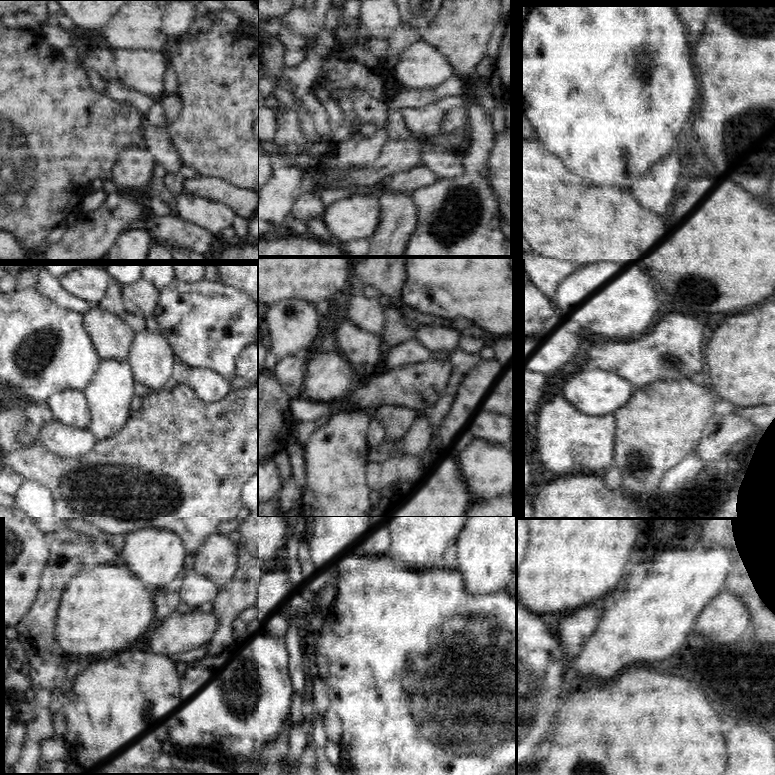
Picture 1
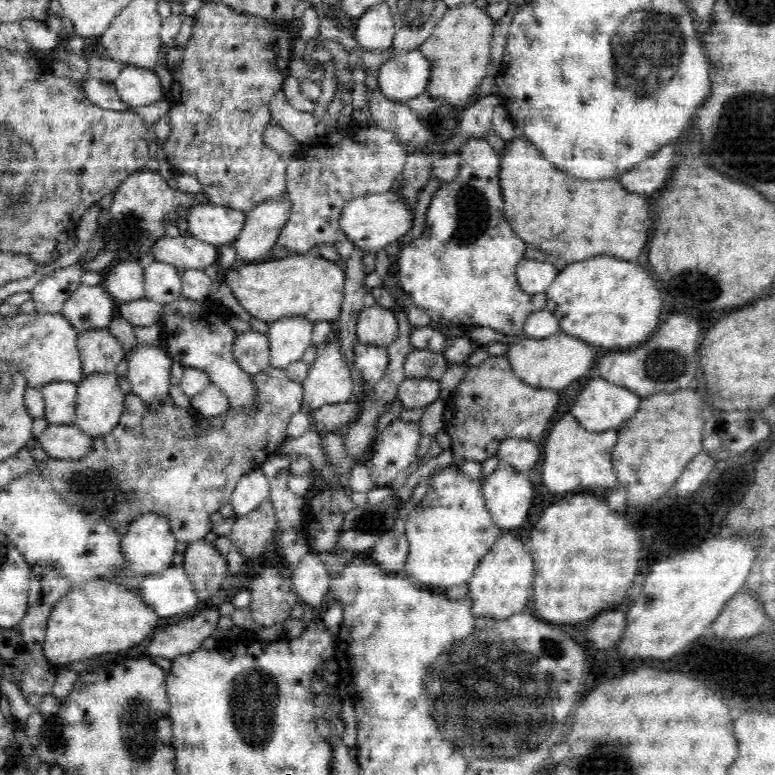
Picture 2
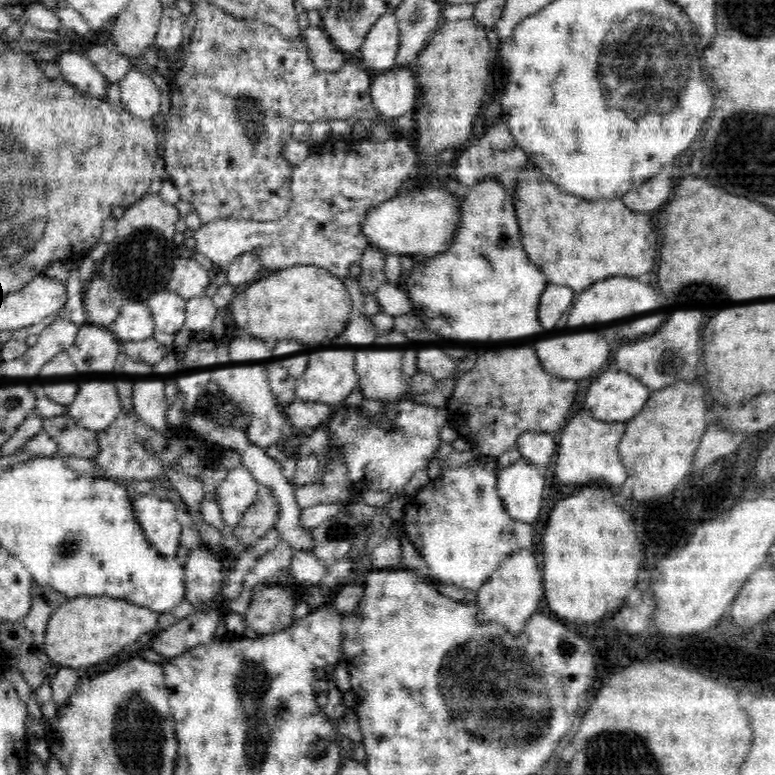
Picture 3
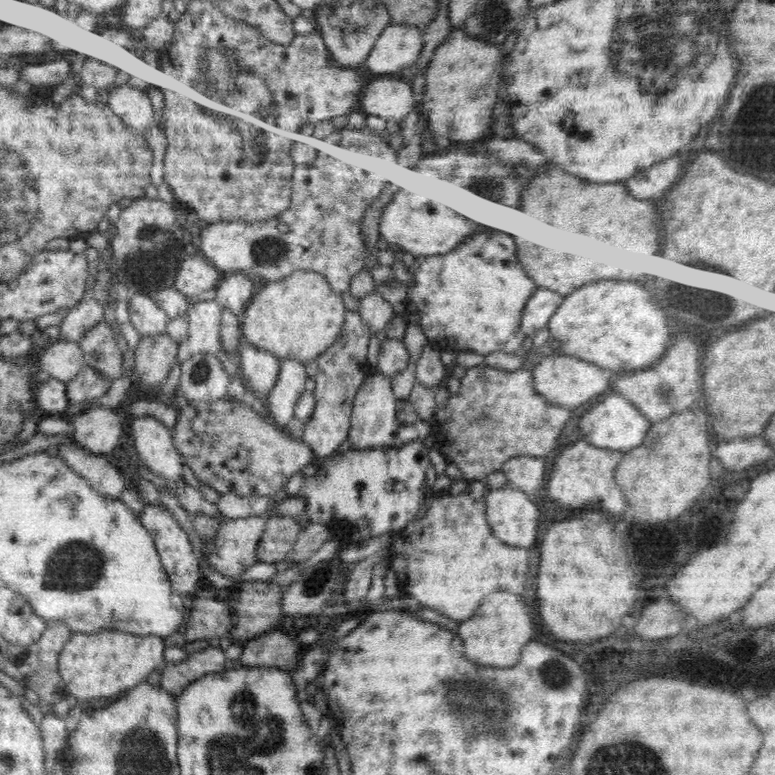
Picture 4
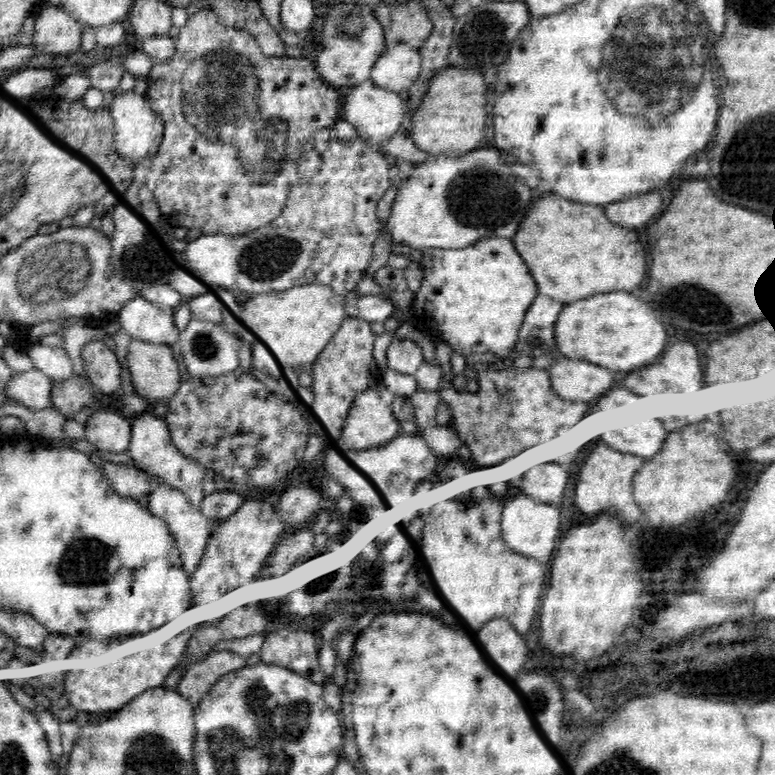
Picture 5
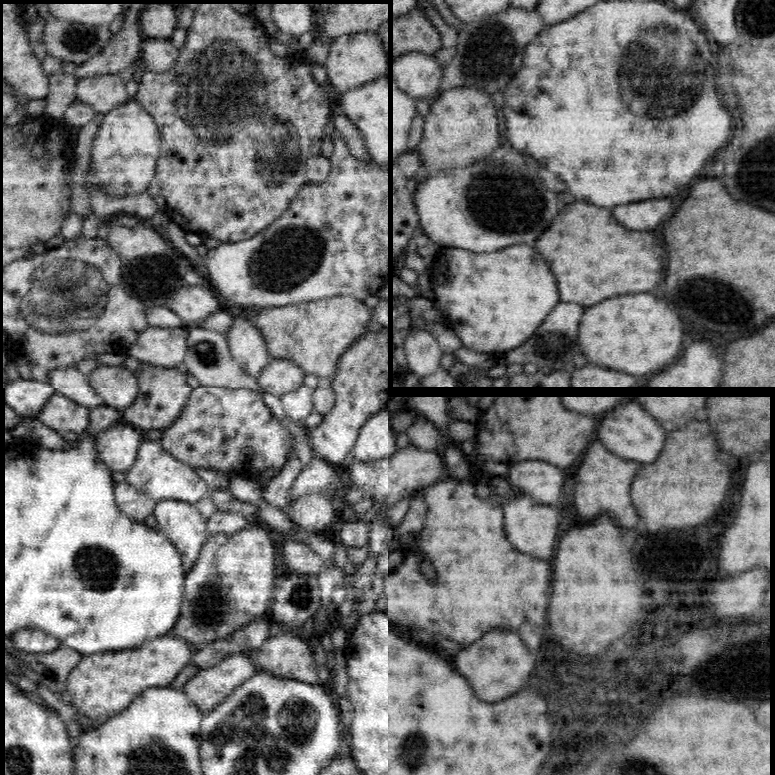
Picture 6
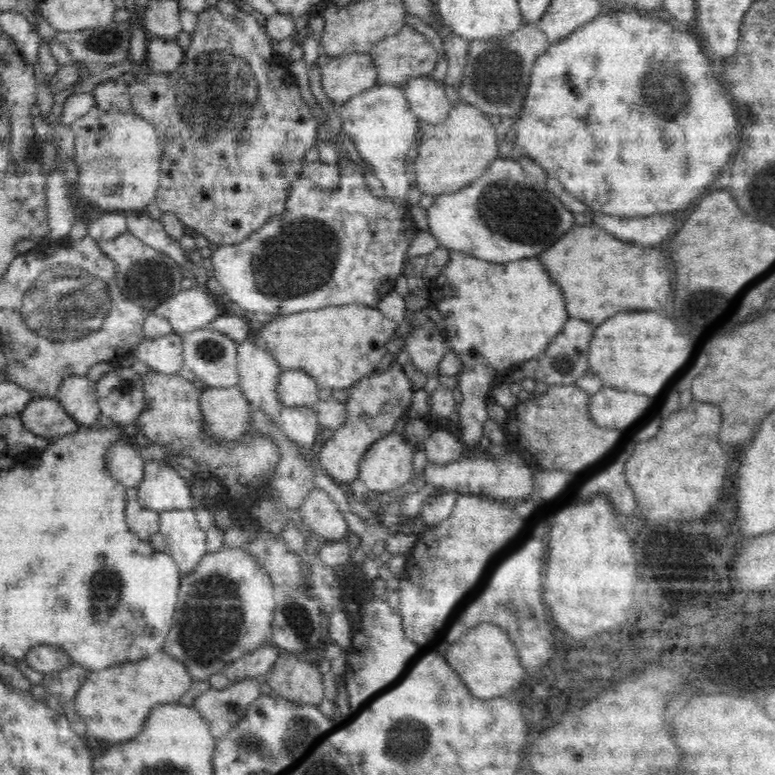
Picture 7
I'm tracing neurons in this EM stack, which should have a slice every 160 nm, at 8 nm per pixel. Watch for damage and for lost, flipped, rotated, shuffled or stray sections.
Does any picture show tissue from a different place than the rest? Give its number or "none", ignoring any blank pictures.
none

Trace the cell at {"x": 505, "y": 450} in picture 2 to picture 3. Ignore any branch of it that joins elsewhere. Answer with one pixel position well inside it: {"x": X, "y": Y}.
{"x": 538, "y": 448}

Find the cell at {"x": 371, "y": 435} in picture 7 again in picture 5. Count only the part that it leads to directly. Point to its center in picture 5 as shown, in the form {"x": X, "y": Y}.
{"x": 347, "y": 367}

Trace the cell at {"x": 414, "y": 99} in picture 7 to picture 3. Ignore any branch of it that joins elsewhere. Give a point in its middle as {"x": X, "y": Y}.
{"x": 381, "y": 46}

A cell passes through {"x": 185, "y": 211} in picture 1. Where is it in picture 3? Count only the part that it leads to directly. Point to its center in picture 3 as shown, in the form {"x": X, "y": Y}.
{"x": 331, "y": 190}

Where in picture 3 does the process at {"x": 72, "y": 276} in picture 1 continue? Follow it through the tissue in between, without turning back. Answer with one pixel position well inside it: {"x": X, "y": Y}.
{"x": 96, "y": 352}

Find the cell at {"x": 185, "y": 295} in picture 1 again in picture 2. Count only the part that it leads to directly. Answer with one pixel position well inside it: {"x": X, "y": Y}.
{"x": 189, "y": 339}

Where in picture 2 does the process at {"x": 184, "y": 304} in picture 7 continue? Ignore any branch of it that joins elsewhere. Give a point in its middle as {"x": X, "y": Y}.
{"x": 186, "y": 253}

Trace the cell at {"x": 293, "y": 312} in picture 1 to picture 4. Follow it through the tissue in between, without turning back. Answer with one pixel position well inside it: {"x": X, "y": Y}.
{"x": 281, "y": 406}

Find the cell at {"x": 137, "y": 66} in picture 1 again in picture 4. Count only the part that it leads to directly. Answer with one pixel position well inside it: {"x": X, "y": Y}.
{"x": 132, "y": 103}

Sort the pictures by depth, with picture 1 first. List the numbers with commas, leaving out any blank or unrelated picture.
1, 2, 3, 4, 5, 6, 7

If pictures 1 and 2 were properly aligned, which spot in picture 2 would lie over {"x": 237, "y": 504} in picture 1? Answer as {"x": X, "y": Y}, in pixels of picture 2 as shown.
{"x": 225, "y": 492}

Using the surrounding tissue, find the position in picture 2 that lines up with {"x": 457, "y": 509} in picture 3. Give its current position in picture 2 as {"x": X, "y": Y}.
{"x": 450, "y": 519}

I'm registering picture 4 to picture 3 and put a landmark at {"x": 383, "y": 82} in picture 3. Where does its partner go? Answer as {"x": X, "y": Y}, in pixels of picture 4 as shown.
{"x": 385, "y": 78}

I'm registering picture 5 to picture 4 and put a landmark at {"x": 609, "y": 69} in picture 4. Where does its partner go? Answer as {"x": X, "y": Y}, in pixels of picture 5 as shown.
{"x": 594, "y": 85}

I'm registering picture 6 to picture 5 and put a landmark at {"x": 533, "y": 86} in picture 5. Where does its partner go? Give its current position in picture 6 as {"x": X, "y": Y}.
{"x": 539, "y": 87}

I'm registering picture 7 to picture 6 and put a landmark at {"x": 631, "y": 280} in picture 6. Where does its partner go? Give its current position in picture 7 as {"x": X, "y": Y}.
{"x": 635, "y": 290}

